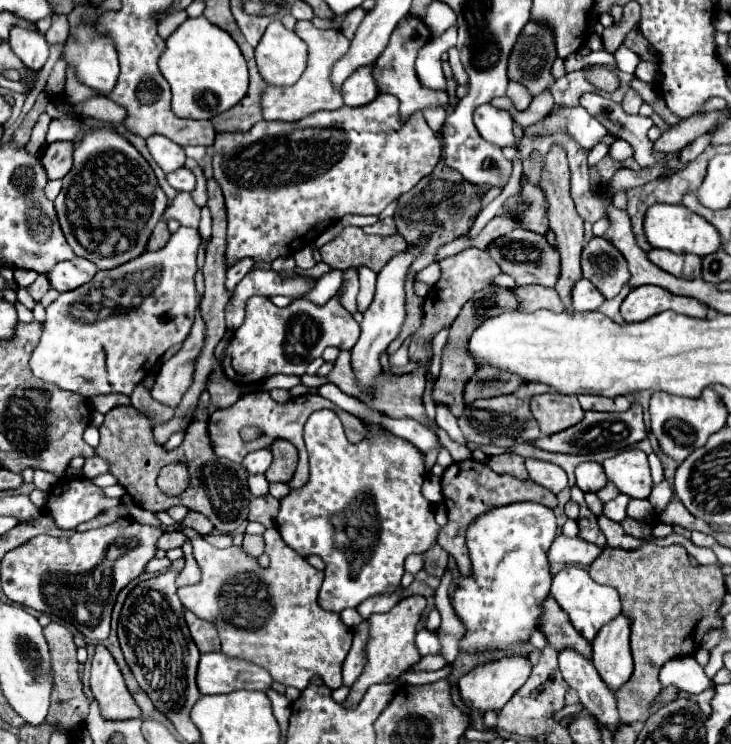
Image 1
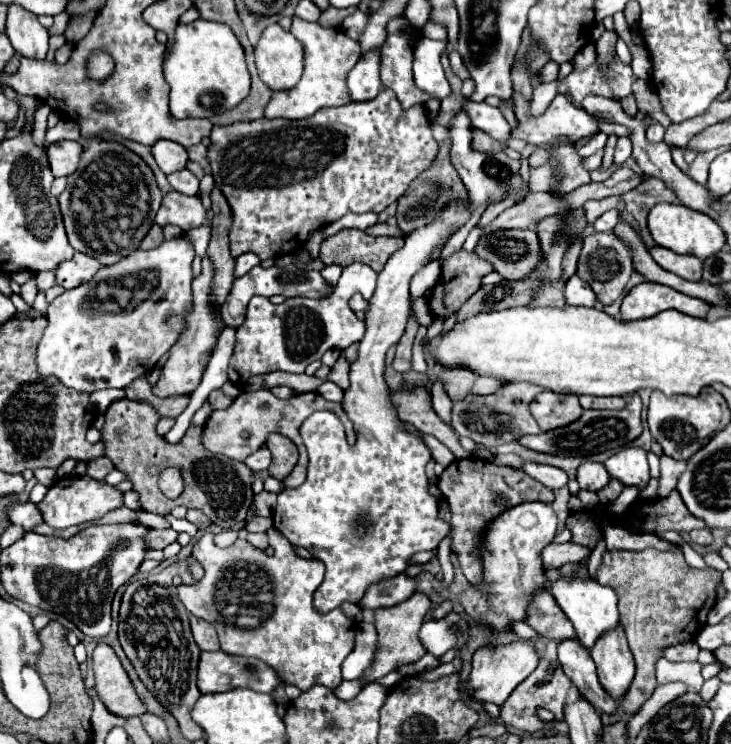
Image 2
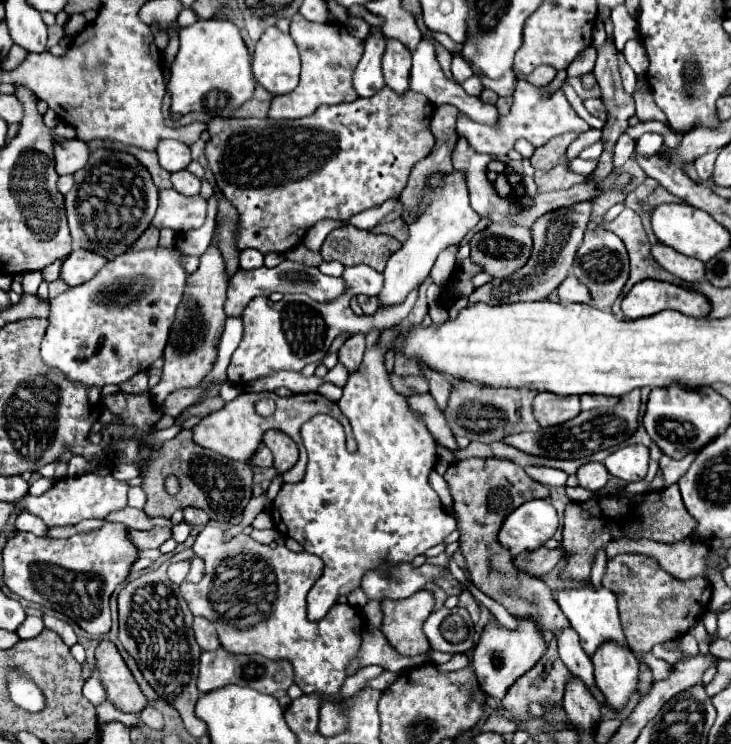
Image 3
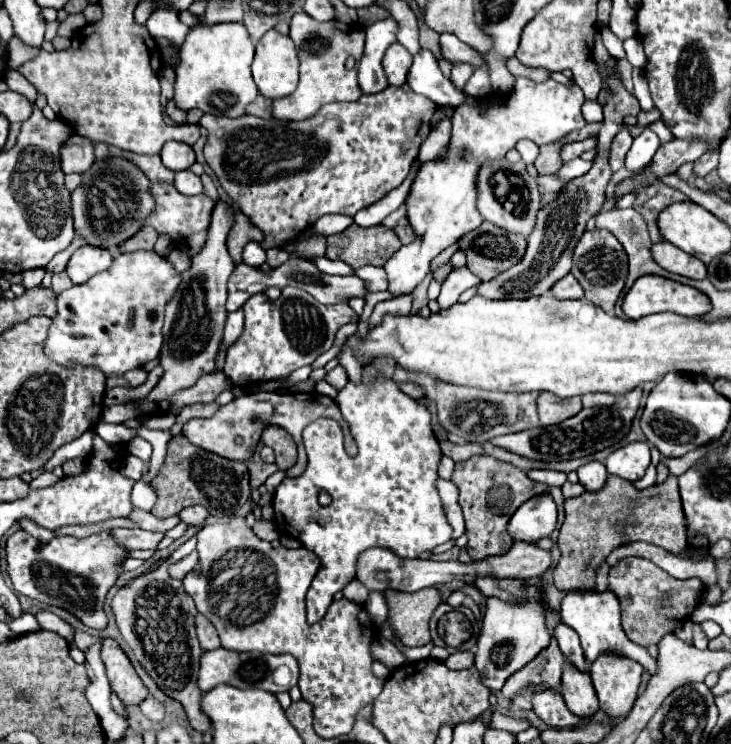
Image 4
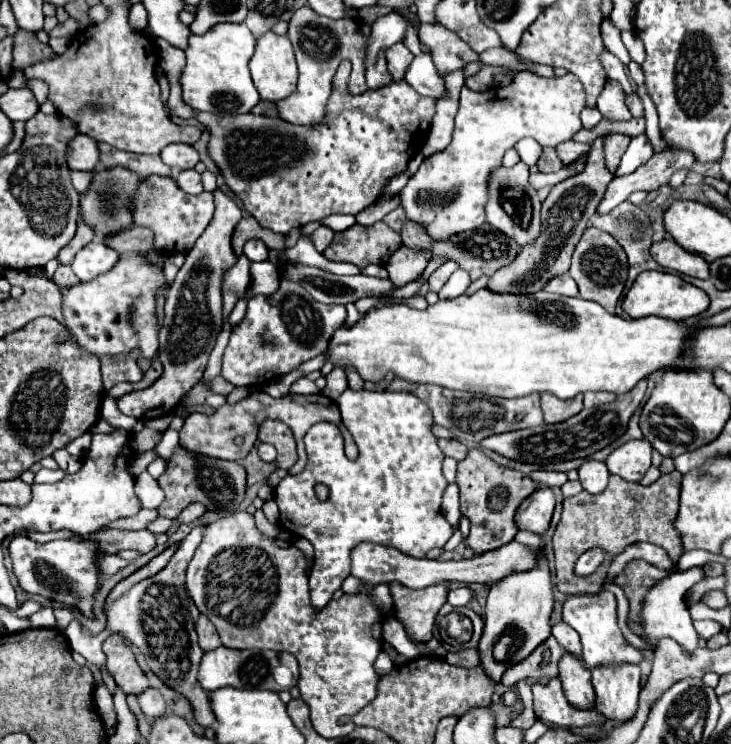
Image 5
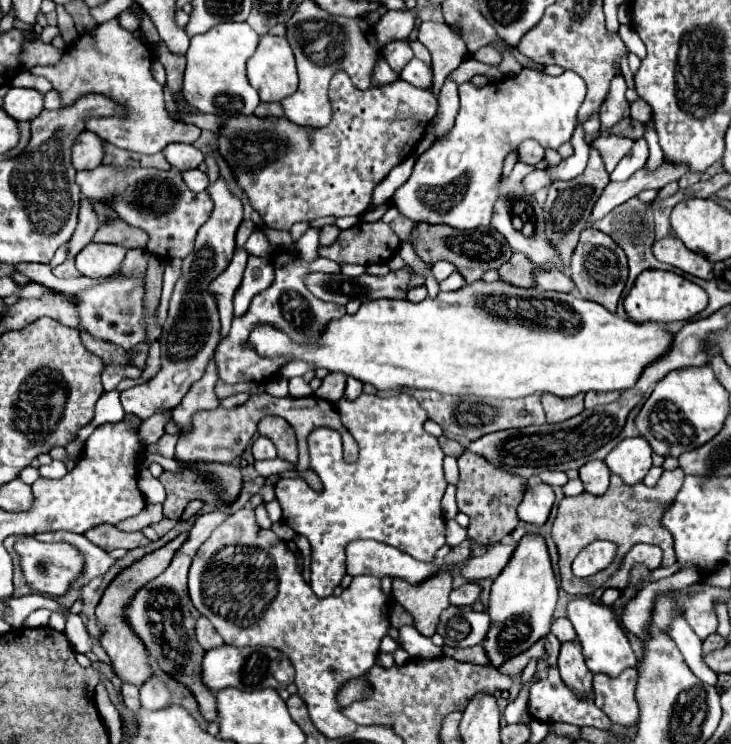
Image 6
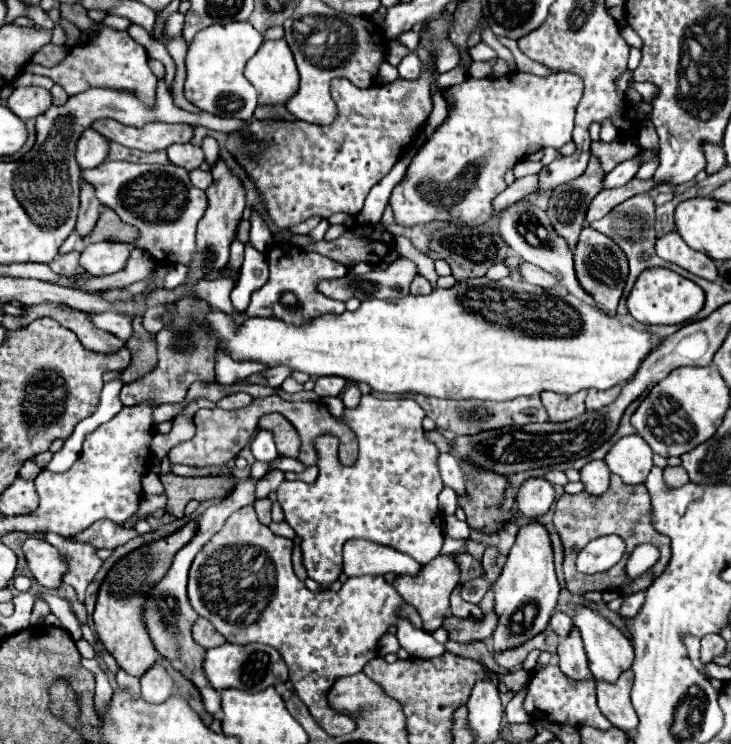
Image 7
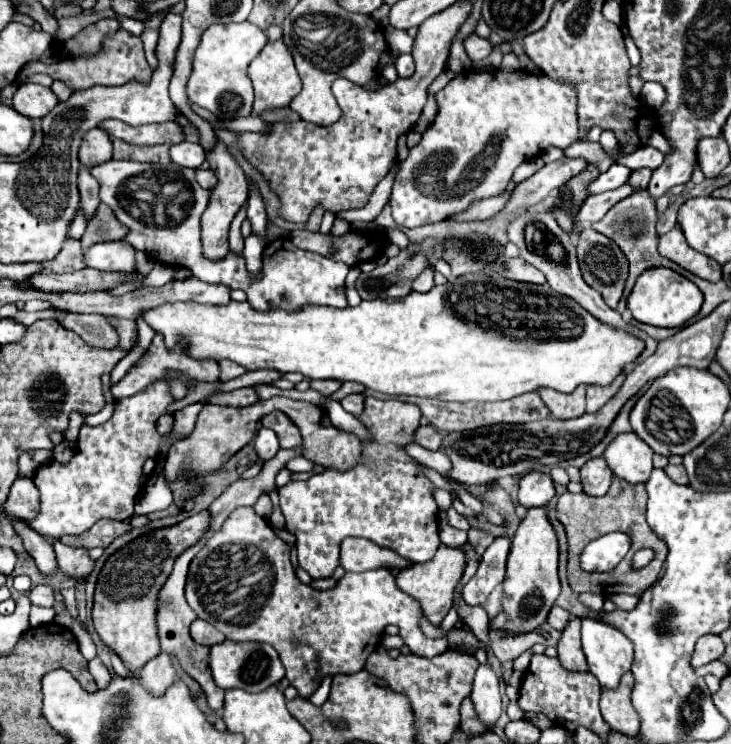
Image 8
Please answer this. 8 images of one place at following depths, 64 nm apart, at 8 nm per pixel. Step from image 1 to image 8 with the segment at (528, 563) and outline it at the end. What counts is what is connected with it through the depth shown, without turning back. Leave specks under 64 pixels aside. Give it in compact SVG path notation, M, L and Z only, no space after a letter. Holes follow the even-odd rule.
M528 472L520 478L520 492L518 502L526 508L532 506L546 506L554 496L554 482L544 472Z

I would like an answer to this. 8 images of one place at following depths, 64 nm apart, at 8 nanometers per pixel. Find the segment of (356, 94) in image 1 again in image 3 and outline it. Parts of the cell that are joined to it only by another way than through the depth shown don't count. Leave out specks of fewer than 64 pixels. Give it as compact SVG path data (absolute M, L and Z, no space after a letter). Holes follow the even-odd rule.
M372 28L368 38L366 38L366 50L362 60L358 62L358 68L354 72L354 88L358 92L358 96L368 98L374 96L378 90L382 90L386 86L384 78L382 78L382 68L380 68L380 60L384 54L388 38L384 36L382 28Z

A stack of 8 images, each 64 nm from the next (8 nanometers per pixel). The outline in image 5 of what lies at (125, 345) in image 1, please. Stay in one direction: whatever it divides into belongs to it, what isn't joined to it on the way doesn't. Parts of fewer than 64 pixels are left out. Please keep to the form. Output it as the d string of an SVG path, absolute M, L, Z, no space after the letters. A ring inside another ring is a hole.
M122 256L110 272L64 290L64 326L76 342L94 356L128 354L130 350L140 348L144 358L152 358L158 348L154 296L160 286L166 286L166 278L162 270L146 260L146 256Z

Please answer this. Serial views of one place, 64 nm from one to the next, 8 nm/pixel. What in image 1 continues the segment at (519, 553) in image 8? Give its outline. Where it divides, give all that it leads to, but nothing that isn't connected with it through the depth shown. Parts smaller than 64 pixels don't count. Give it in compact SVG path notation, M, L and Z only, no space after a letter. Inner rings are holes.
M510 654L500 660L478 664L478 666L474 666L474 670L470 670L458 682L460 696L466 704L470 702L472 708L478 708L482 712L484 710L500 710L512 698L512 694L528 680L530 672L532 672L532 664L530 664L530 658L524 654Z

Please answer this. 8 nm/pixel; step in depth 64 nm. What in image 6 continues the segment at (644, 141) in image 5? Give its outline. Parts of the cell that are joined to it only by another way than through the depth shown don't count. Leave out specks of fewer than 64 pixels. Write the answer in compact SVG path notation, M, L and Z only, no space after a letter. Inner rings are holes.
M638 138L630 150L628 156L624 156L620 160L620 164L616 166L616 170L610 174L612 182L624 182L626 178L630 178L636 170L640 170L648 160L648 144L644 138Z

